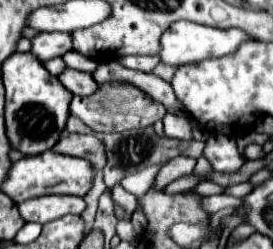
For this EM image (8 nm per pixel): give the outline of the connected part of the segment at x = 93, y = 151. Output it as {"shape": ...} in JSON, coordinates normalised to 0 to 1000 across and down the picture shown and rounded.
{"shape":[[[253,538],[253,546],[223,554],[194,586],[194,610],[326,643],[341,683],[370,683],[377,651],[385,651],[385,635],[377,635],[377,570],[363,570],[355,554],[333,554],[333,546],[304,546],[304,538]]]}

